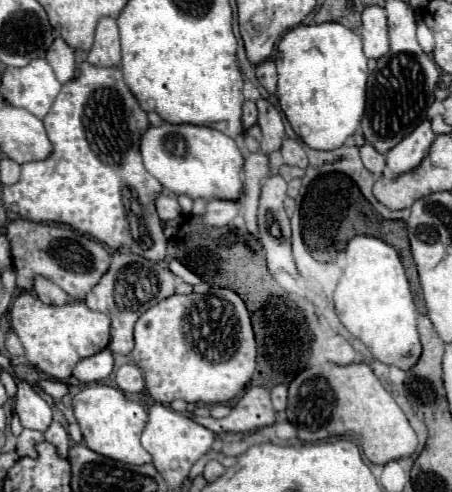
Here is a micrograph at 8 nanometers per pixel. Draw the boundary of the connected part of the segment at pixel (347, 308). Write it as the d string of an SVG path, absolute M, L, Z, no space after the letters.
M356 235L346 247L346 261L348 265L334 293L340 323L356 339L360 339L380 363L394 365L404 371L412 369L422 353L416 331L418 311L398 253L394 247L376 237Z

